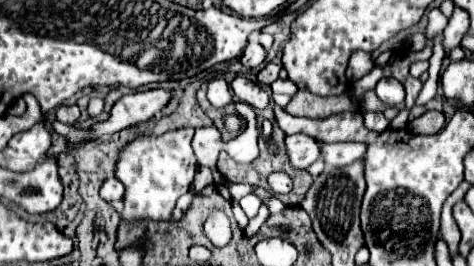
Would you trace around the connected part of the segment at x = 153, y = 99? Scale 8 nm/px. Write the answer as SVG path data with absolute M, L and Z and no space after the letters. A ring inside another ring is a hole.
M162 88L158 90L146 90L146 92L134 92L128 96L122 96L110 112L110 118L106 122L98 122L92 128L78 128L72 124L62 124L55 121L53 123L54 131L62 136L70 144L80 144L80 142L96 142L102 136L110 136L122 128L146 122L154 118L156 112L160 112L170 100L170 94Z

